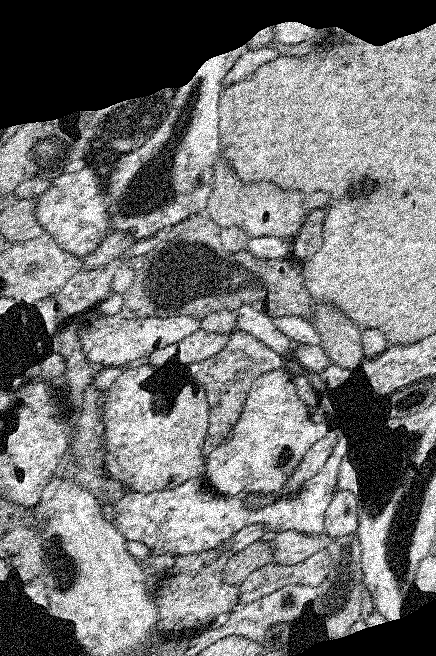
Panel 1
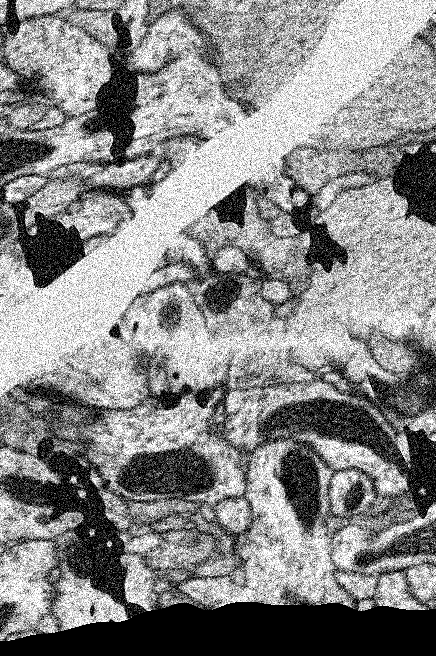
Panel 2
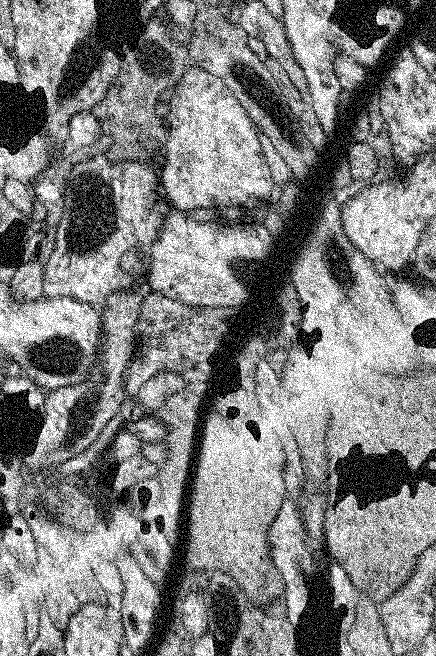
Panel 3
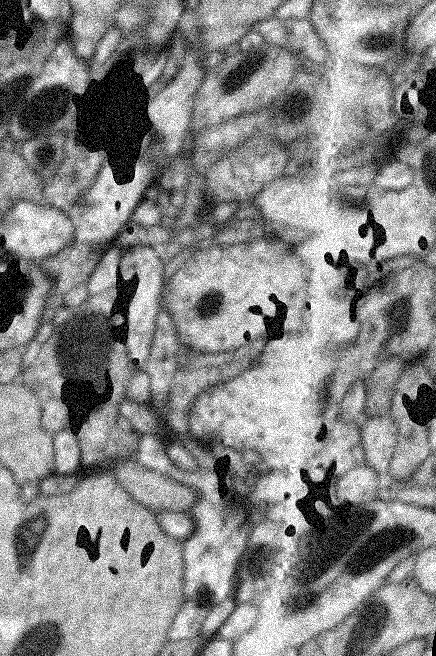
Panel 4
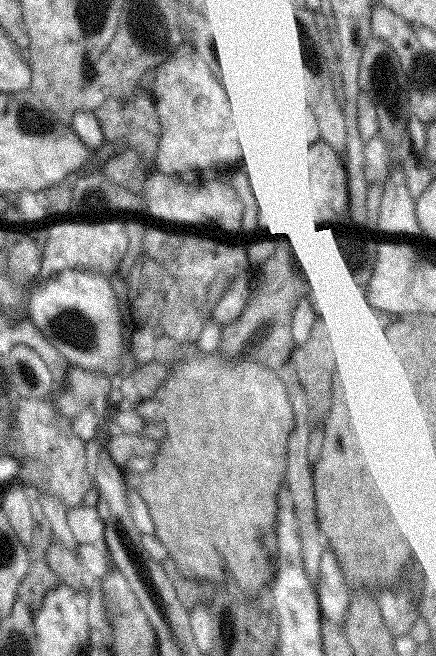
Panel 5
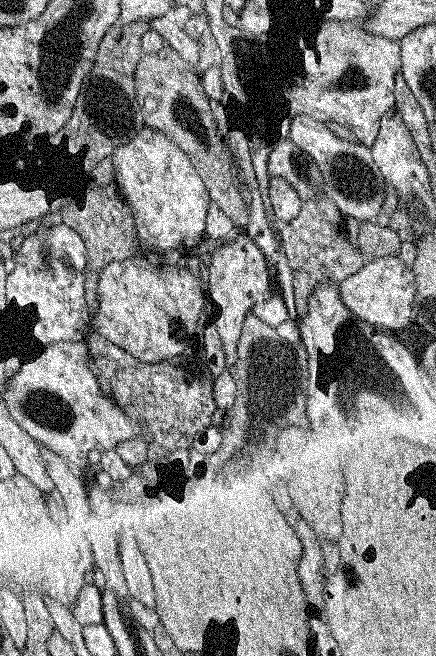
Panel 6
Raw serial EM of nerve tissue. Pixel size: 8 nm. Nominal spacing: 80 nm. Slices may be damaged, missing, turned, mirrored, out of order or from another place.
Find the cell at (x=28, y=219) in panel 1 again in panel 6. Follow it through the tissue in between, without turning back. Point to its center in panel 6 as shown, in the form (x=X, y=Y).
(x=376, y=242)

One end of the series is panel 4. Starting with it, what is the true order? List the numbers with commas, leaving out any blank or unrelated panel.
4, 1, 6, 5, 3, 2

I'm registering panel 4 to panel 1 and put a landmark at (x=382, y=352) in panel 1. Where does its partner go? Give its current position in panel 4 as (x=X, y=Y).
(x=199, y=534)

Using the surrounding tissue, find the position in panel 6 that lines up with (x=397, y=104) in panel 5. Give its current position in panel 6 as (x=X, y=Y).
(x=322, y=196)

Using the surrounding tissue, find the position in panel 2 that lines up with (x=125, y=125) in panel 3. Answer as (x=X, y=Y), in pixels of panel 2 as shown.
(x=65, y=437)

